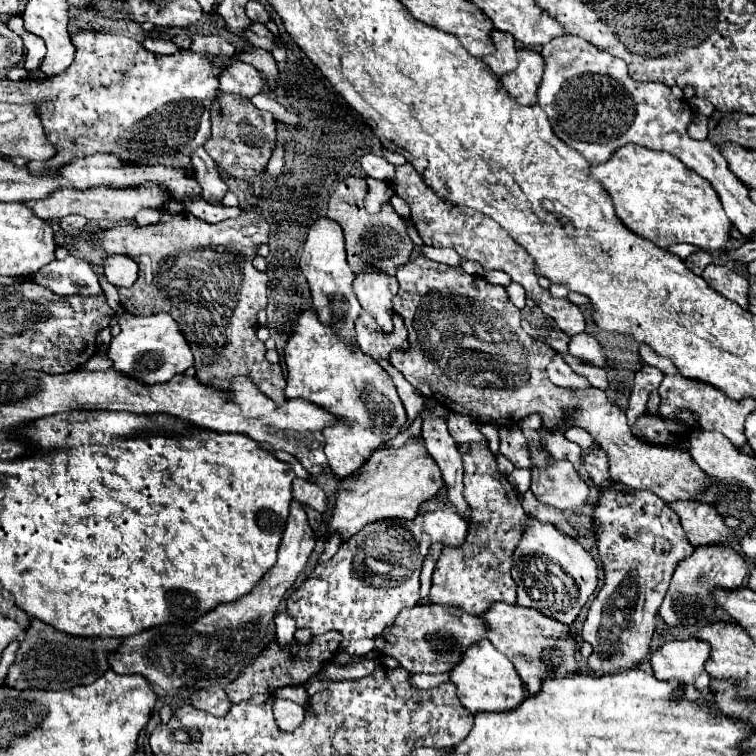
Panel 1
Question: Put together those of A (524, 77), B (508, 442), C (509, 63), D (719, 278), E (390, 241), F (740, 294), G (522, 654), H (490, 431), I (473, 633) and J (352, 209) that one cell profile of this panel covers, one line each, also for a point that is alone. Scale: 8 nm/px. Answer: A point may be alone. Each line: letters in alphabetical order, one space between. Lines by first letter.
A
B
C
D F
E J
G
H
I

